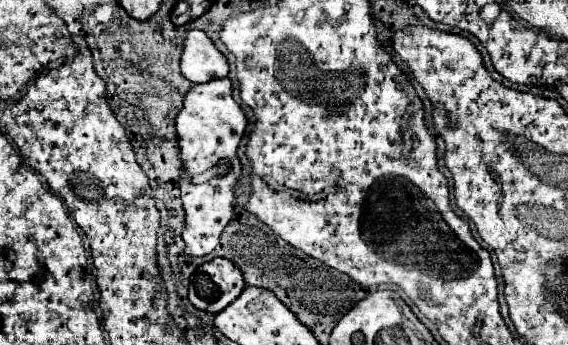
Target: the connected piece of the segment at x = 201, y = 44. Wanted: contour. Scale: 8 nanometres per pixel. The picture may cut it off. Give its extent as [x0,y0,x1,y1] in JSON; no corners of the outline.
[180,30,228,84]

